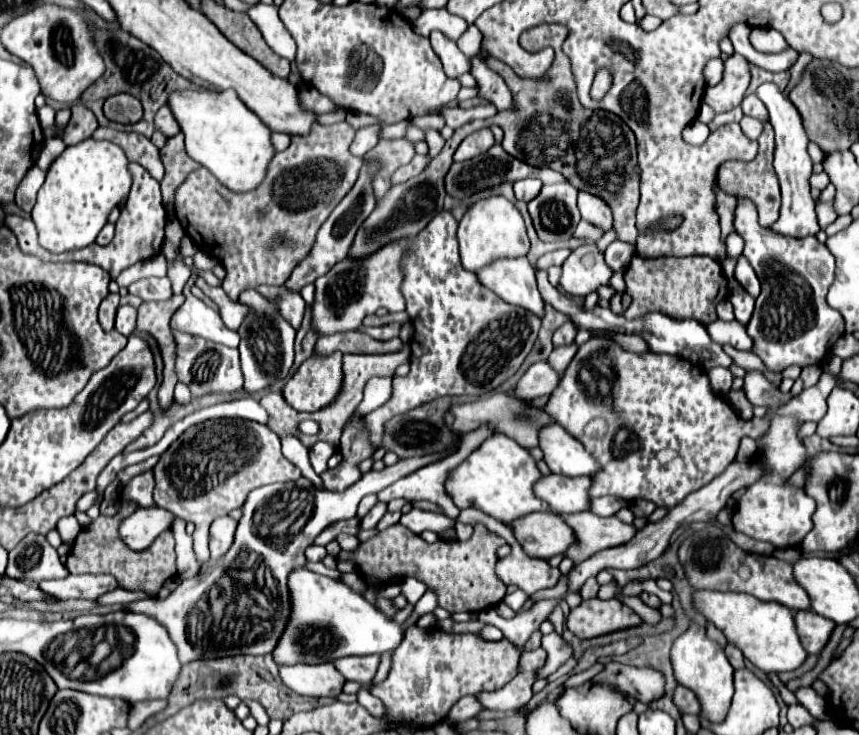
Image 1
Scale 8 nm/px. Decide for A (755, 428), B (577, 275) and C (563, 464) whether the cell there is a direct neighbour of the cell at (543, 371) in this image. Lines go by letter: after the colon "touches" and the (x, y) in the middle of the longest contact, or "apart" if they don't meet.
A: touches (557, 385)
B: apart
C: apart

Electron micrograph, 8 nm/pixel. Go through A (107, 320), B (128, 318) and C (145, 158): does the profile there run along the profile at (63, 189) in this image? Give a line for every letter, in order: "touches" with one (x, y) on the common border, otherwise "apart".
A: apart
B: apart
C: touches (112, 143)

